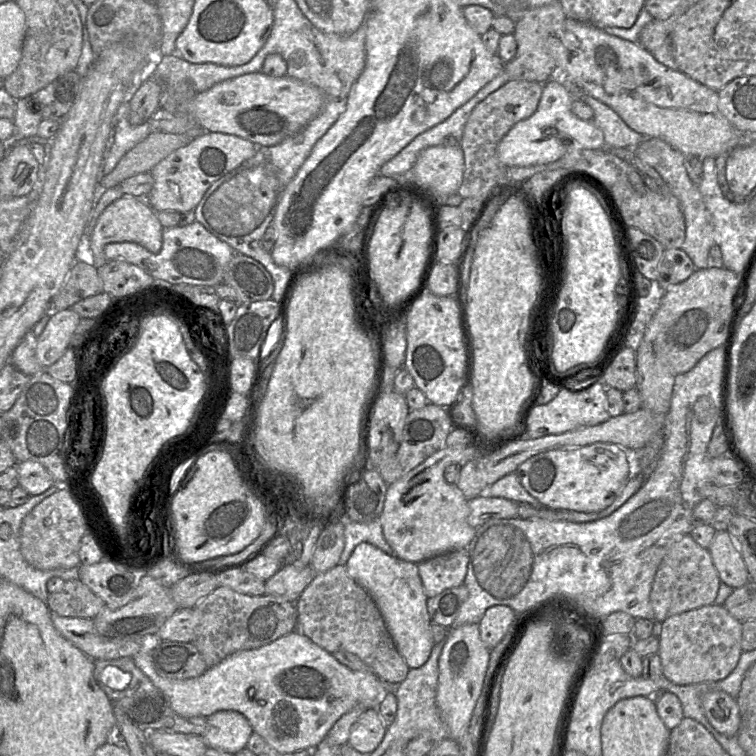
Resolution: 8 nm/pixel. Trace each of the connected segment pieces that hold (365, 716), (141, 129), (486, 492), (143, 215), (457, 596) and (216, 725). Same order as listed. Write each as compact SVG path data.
M367 709L350 729L348 744L361 753L371 753L381 743L386 727L376 709Z
M124 102L116 115L116 126L113 130L112 145L104 161L102 173L110 174L121 158L151 134L149 121L142 125L131 125L129 122L130 105Z
M516 473L505 475L486 487L479 496L505 498L517 504L529 504L534 508L546 507L526 491Z
M124 194L123 197L109 205L98 218L90 237L93 266L98 269L109 261L104 253L104 248L109 243L137 243L151 253L158 253L162 248L163 230L164 228L159 222L156 212L149 204L132 195Z
M462 584L428 598L427 610L431 621L450 628L458 616L462 604L467 600L468 595L468 589Z
M221 710L206 717L201 738L207 747L235 755L246 747L253 732L243 714L234 710Z

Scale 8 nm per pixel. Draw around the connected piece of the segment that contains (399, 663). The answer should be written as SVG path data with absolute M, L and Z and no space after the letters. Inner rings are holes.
M344 565L316 574L295 602L297 619L294 631L304 634L329 653L347 650L371 667L387 685L399 685L410 668L396 649L383 617L370 594L347 573Z

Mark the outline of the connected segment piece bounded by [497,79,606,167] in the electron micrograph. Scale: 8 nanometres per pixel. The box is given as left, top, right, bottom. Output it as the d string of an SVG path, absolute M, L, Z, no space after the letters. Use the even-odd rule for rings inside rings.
M549 79L535 113L516 123L498 143L500 162L506 167L532 166L554 162L572 150L605 149L603 132L593 120L582 120L571 111L573 99L564 85Z

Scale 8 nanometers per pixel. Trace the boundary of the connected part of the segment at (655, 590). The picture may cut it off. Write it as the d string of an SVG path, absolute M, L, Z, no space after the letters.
M690 534L681 537L670 547L654 577L650 601L655 621L662 623L671 616L713 604L720 583L709 550L697 544Z

